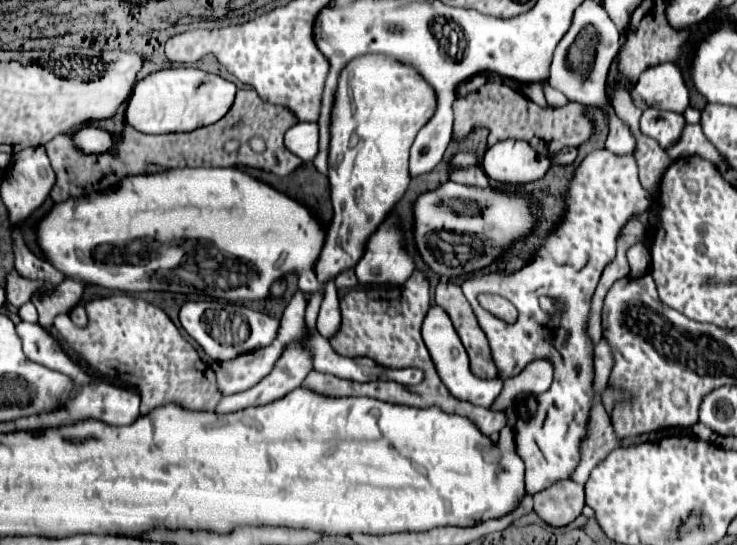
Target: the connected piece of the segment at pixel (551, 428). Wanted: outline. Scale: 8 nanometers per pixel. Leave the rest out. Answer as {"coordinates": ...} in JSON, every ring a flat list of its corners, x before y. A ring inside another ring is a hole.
{"coordinates":[[595,150,575,168,573,180,569,184,569,190,565,194,565,210,555,220,555,230,541,242,539,248,533,252,533,260,523,266,521,270,503,276,503,274,489,274,489,276,471,276,463,282,463,294,469,300,477,322,481,330,485,332,491,348,493,362,499,370,499,378,507,380,517,376,527,364,533,360,549,360,553,364,553,384,547,392,529,396,523,400,521,410,517,410,517,426,513,428,513,440,515,440,515,452,525,462,525,490,527,494,537,494,557,480,569,480,573,474,573,468,577,468,581,460,581,444,587,438,587,424,593,408,593,342,587,336,587,322,589,322,589,308,591,308,591,296,597,288,597,282,601,278,603,268,613,262,615,250,617,250,617,238,623,230,623,226,635,218,639,212,647,210,653,204,653,198,647,190,643,190,639,178,637,178,637,164,633,156,617,156,609,150],[477,294,499,294,505,296,519,312,519,320,515,324,507,324,487,310,483,310,477,302],[539,296,549,296,557,302,555,314,543,314,539,308]]}

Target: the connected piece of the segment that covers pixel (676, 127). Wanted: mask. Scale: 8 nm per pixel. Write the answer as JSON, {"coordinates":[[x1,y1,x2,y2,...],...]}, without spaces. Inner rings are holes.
{"coordinates":[[647,108,641,116,641,132,649,138,657,140,663,150,673,146,685,128,683,114,677,112,663,112,657,108]]}

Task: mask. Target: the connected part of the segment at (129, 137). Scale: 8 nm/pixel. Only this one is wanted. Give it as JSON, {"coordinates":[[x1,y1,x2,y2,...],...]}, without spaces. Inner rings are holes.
{"coordinates":[[239,90,233,102,233,108,213,126,197,128,193,132,185,134,143,134,131,128,127,122,123,122,123,132,121,134,111,134,113,138,113,150,105,154,85,154,73,144,73,134,75,132,65,132,57,134,51,142,45,144,49,162,55,170,55,186,51,190,51,200,65,202,69,198,85,196,91,192,101,192,117,180,123,180,125,176,137,176,137,174,147,174,147,166,161,166,165,170,169,168,229,168,229,166,251,166,259,170,273,172,277,176,289,176,297,166,303,164,301,158,291,154,285,144,283,144,283,134,295,126,299,120,289,108,285,106,273,106,265,104,255,90],[253,136,261,136,267,144,263,154,257,154,251,150,249,140],[229,140,239,140,239,150,231,156,231,152,225,152,225,144]]}

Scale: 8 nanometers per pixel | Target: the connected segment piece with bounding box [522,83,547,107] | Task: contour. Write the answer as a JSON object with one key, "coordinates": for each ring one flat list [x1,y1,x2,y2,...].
{"coordinates":[[531,83,526,86,526,84,523,84,525,89,522,89,528,98,531,98,533,102,538,104,541,107,545,107,547,105,545,104,545,96,543,96,543,86,540,83]]}

